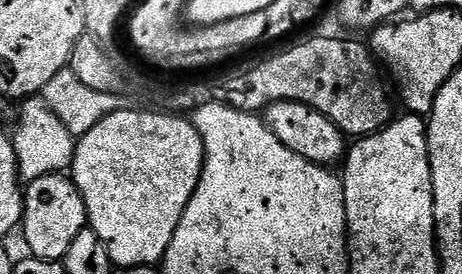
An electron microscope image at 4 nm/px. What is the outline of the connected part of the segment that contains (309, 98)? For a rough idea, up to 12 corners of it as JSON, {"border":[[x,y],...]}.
{"border":[[305,43],[230,76],[219,98],[263,113],[294,101],[345,136],[392,122],[373,52]]}

